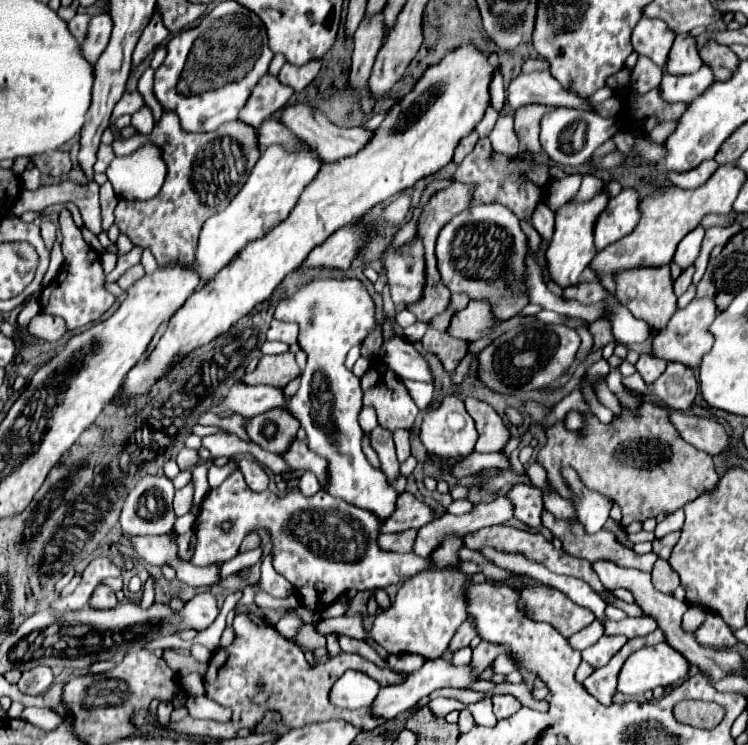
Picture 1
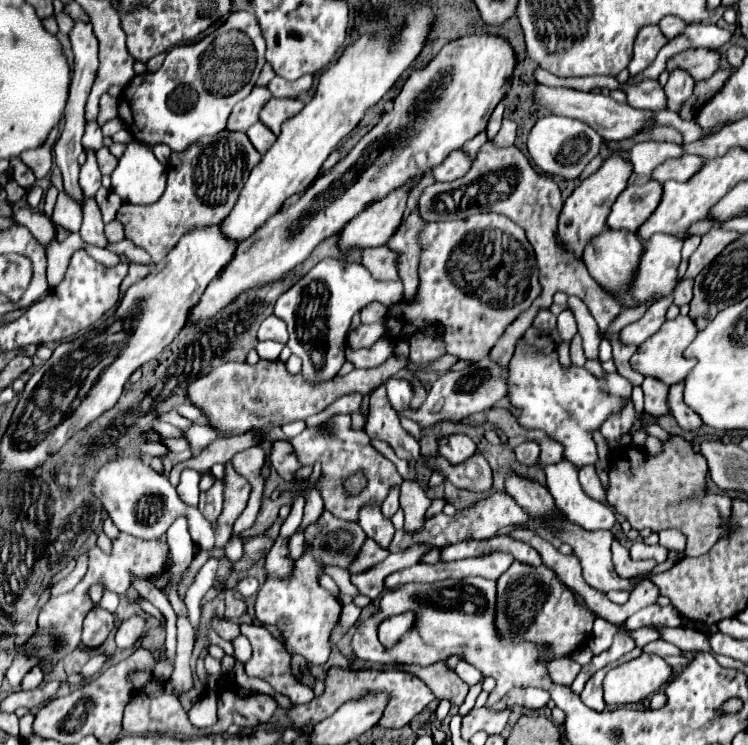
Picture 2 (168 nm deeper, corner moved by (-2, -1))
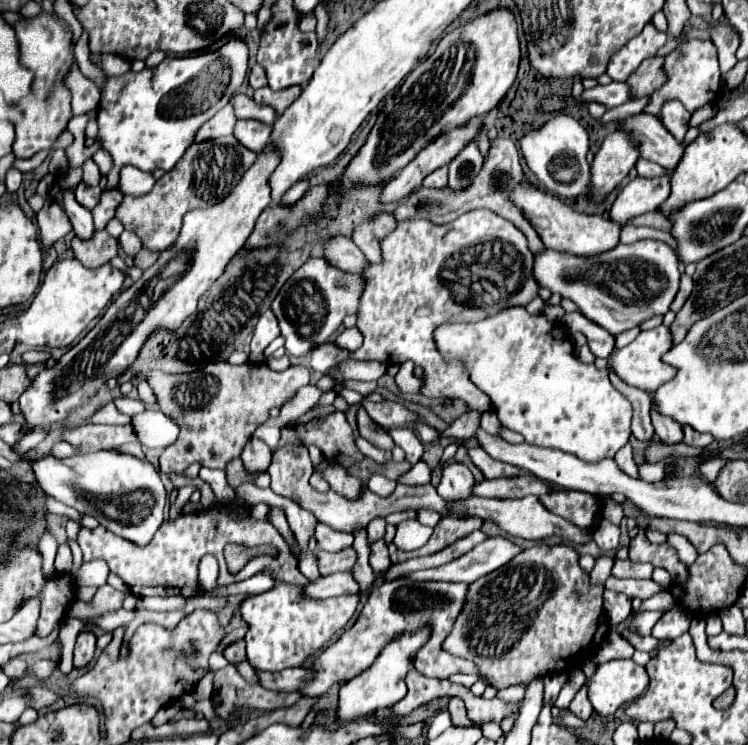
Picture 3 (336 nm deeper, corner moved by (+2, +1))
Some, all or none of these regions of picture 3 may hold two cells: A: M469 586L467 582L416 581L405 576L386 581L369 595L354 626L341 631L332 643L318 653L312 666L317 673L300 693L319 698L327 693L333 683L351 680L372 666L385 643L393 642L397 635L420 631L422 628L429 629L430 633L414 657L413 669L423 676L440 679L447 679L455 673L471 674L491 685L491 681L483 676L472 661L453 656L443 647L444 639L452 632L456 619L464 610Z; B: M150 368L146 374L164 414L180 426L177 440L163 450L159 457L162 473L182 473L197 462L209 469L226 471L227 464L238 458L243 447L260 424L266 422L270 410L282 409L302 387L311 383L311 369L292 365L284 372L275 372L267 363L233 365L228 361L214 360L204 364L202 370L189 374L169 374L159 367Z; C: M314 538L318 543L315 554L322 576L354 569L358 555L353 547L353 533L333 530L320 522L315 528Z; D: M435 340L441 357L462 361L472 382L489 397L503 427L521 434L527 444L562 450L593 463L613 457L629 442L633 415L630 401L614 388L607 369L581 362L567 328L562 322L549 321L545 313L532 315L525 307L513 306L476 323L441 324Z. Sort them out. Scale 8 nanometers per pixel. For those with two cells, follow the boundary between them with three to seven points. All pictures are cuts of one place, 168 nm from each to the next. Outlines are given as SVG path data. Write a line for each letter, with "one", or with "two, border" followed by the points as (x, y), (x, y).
A: one
B: one
C: two, border (352, 546), (350, 545), (334, 552), (321, 549), (317, 551)
D: one

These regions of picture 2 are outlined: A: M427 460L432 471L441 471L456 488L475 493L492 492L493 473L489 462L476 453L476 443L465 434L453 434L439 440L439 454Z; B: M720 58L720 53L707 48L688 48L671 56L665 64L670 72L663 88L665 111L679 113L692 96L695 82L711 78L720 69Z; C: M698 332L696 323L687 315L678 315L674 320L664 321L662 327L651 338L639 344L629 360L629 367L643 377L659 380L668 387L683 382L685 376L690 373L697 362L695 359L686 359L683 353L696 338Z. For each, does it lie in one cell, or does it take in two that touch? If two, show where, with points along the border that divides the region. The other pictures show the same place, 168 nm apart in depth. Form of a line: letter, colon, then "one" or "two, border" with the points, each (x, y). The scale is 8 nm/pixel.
A: two, border (475, 453), (462, 463), (455, 465), (442, 455), (438, 455)
B: two, border (670, 73), (674, 70), (682, 70), (695, 81)
C: one

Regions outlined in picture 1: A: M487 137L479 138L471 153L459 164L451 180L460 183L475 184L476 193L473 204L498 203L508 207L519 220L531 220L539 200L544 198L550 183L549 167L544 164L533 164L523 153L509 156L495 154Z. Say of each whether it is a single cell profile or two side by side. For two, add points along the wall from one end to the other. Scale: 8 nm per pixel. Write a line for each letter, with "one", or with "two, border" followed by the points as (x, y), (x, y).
A: one

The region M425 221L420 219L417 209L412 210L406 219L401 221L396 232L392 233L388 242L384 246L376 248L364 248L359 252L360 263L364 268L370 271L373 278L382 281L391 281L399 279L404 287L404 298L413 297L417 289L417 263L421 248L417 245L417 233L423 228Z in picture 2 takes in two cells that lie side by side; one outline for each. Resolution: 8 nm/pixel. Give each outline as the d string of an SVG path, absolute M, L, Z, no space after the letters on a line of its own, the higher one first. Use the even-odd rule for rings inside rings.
M417 209L412 210L385 244L397 257L396 267L406 299L413 297L417 289L417 263L421 252L420 245L417 245L417 233L424 224Z
M384 246L376 248L364 248L359 252L360 263L370 271L373 278L382 281L399 279L399 272L396 267L396 255Z

